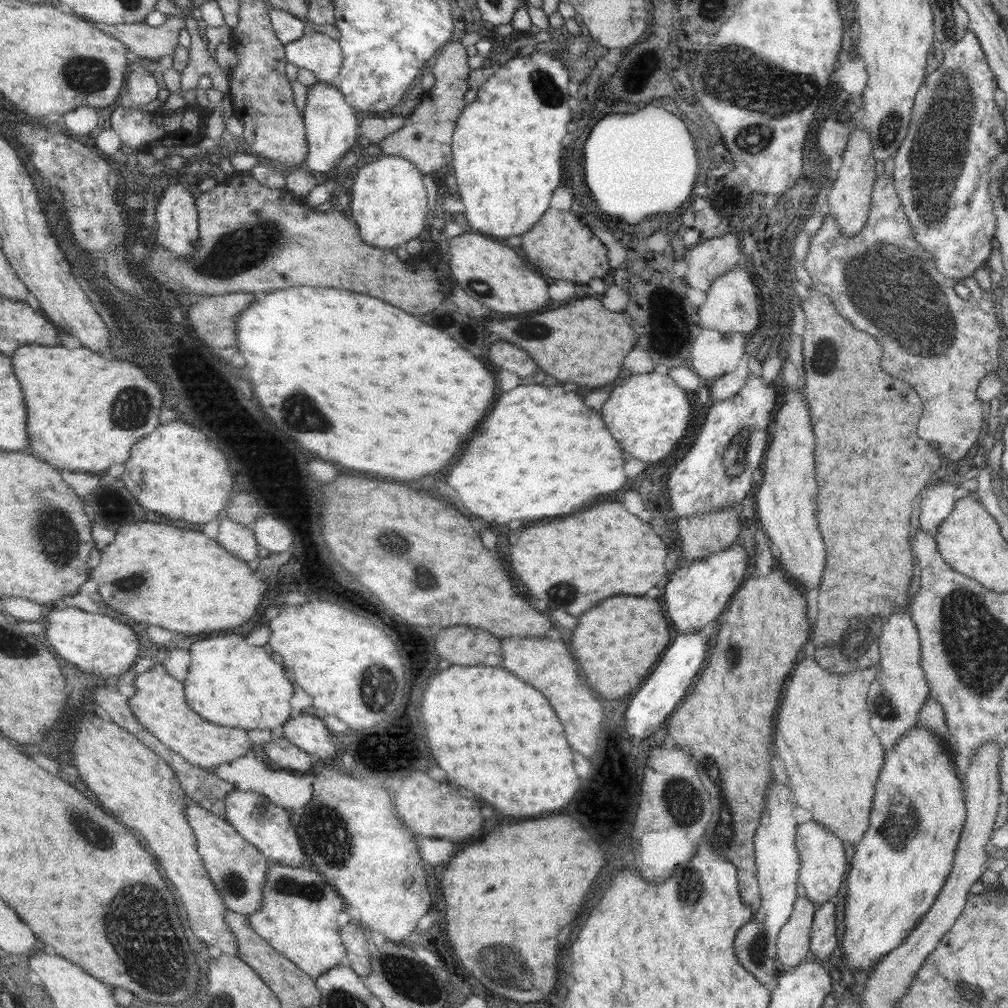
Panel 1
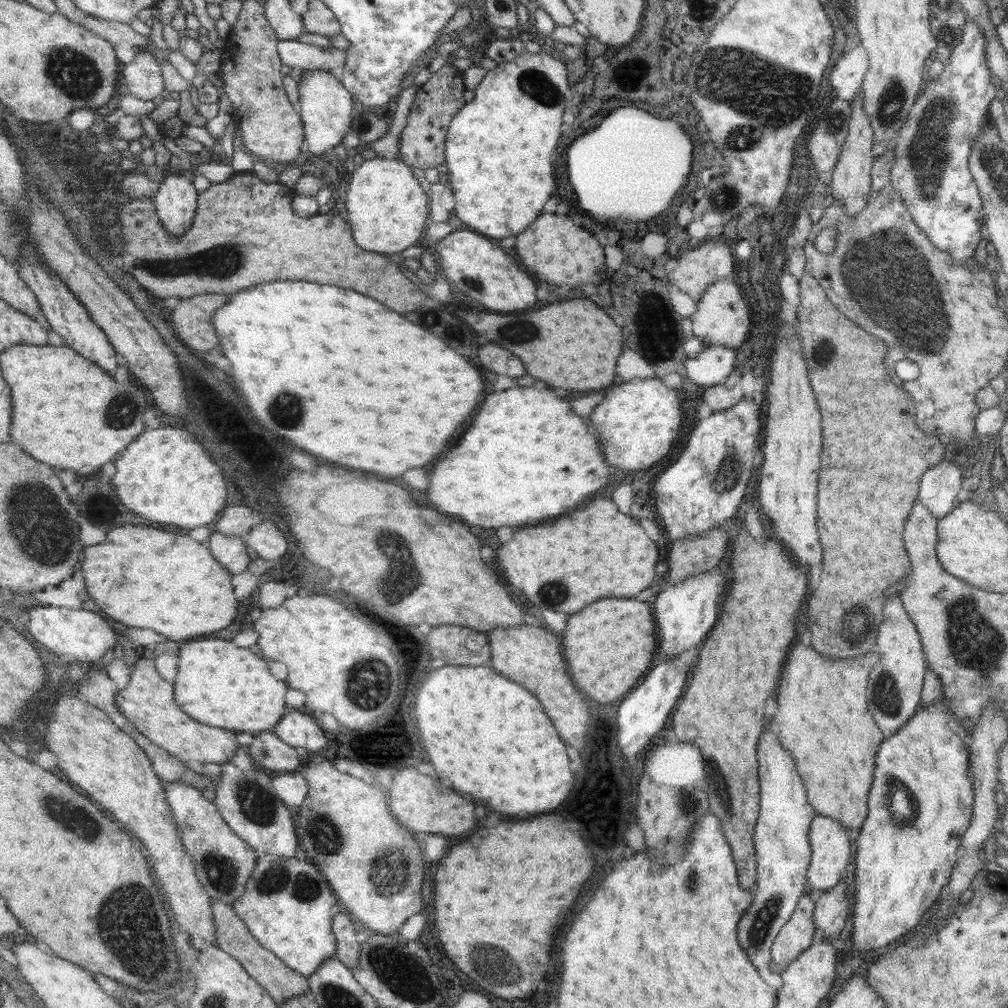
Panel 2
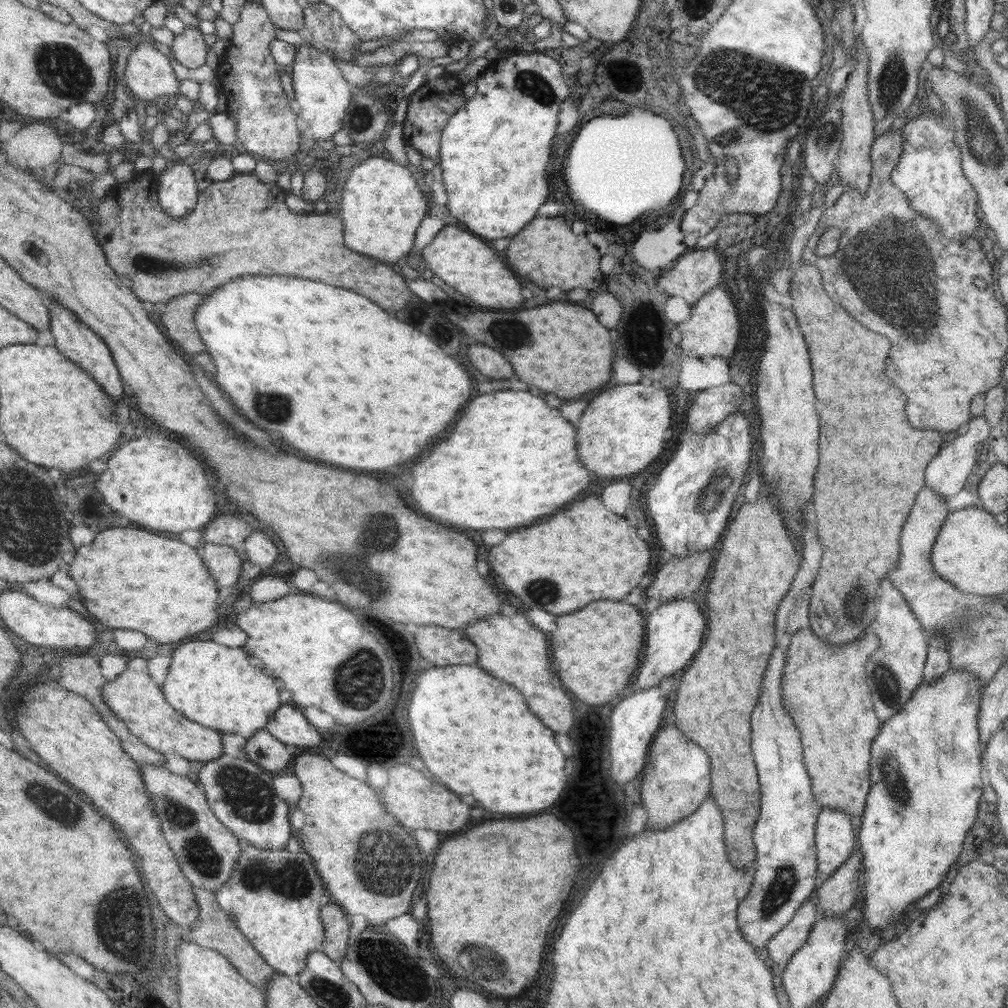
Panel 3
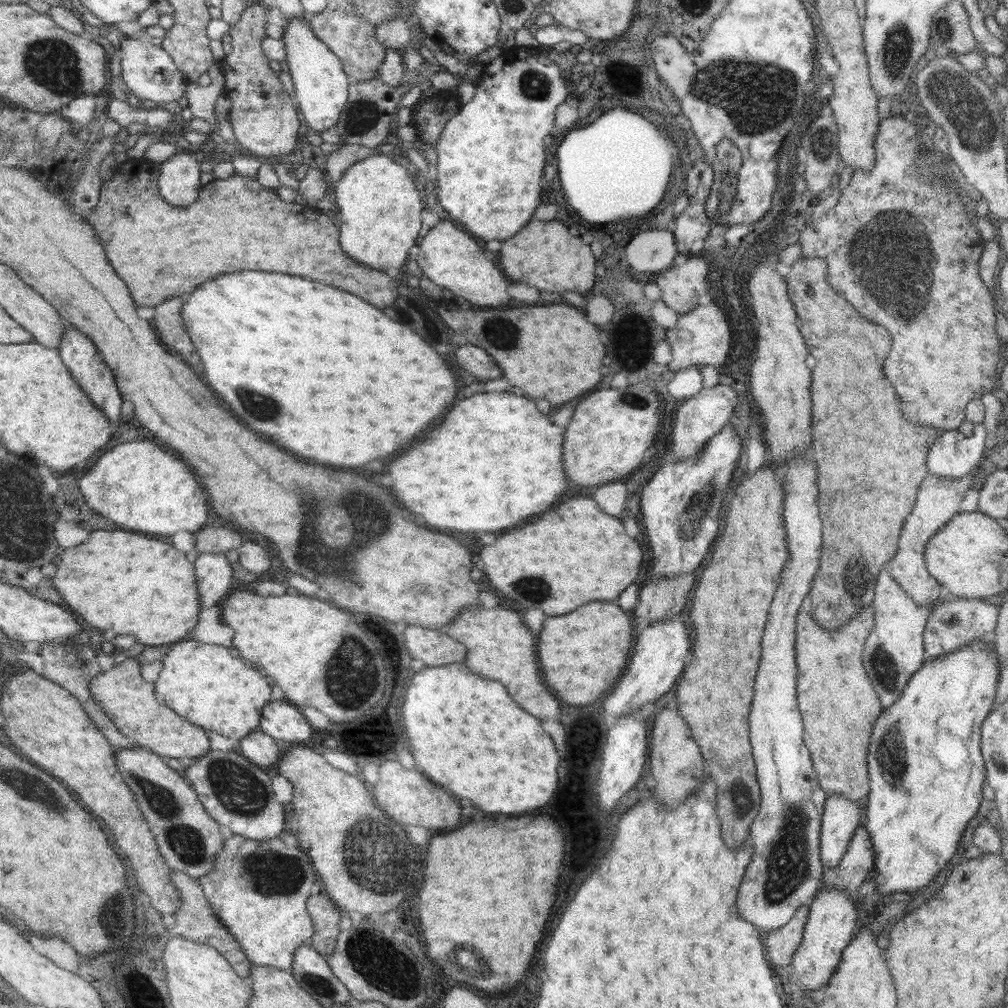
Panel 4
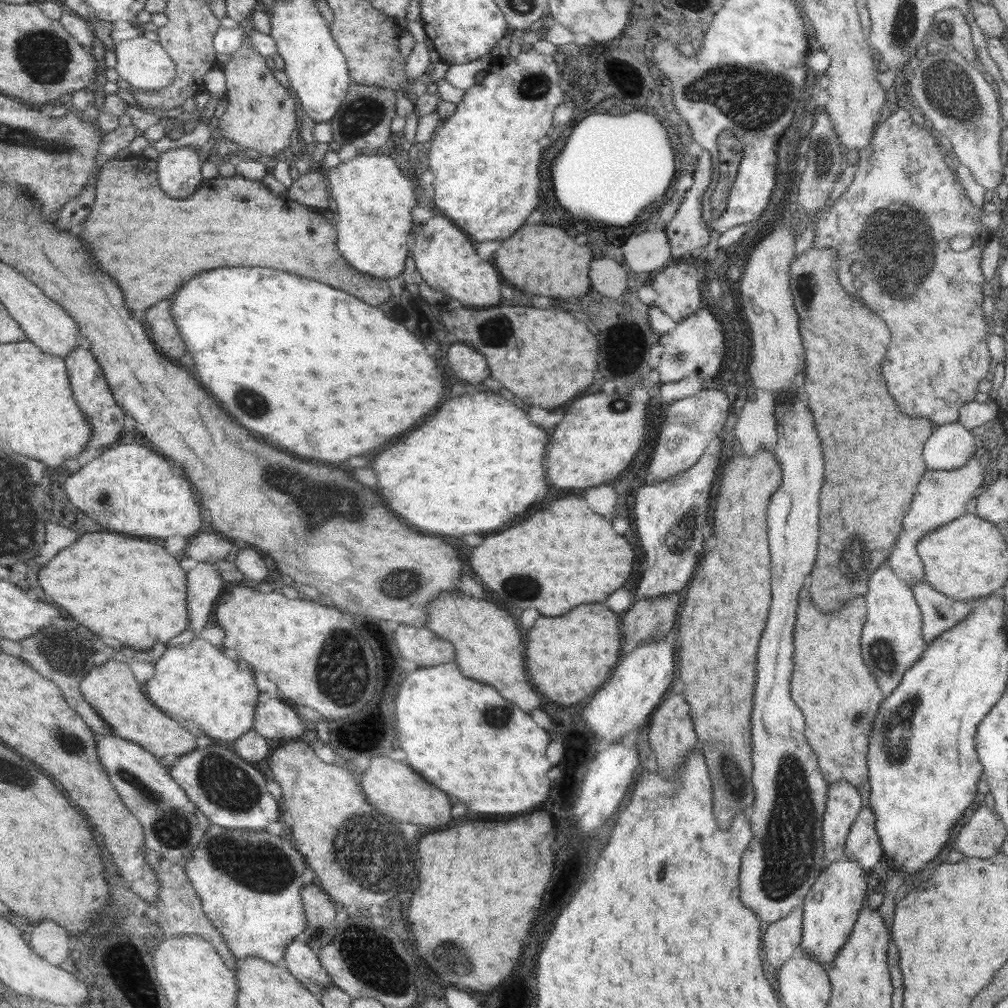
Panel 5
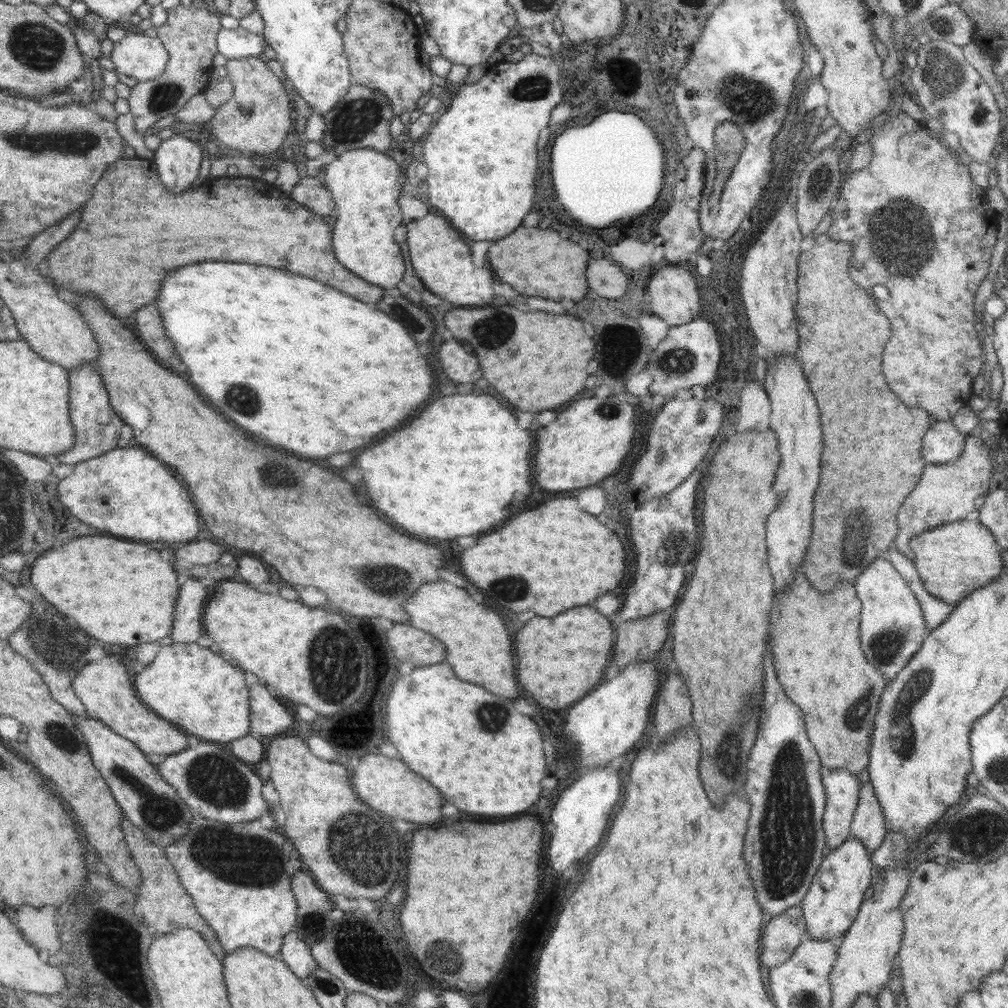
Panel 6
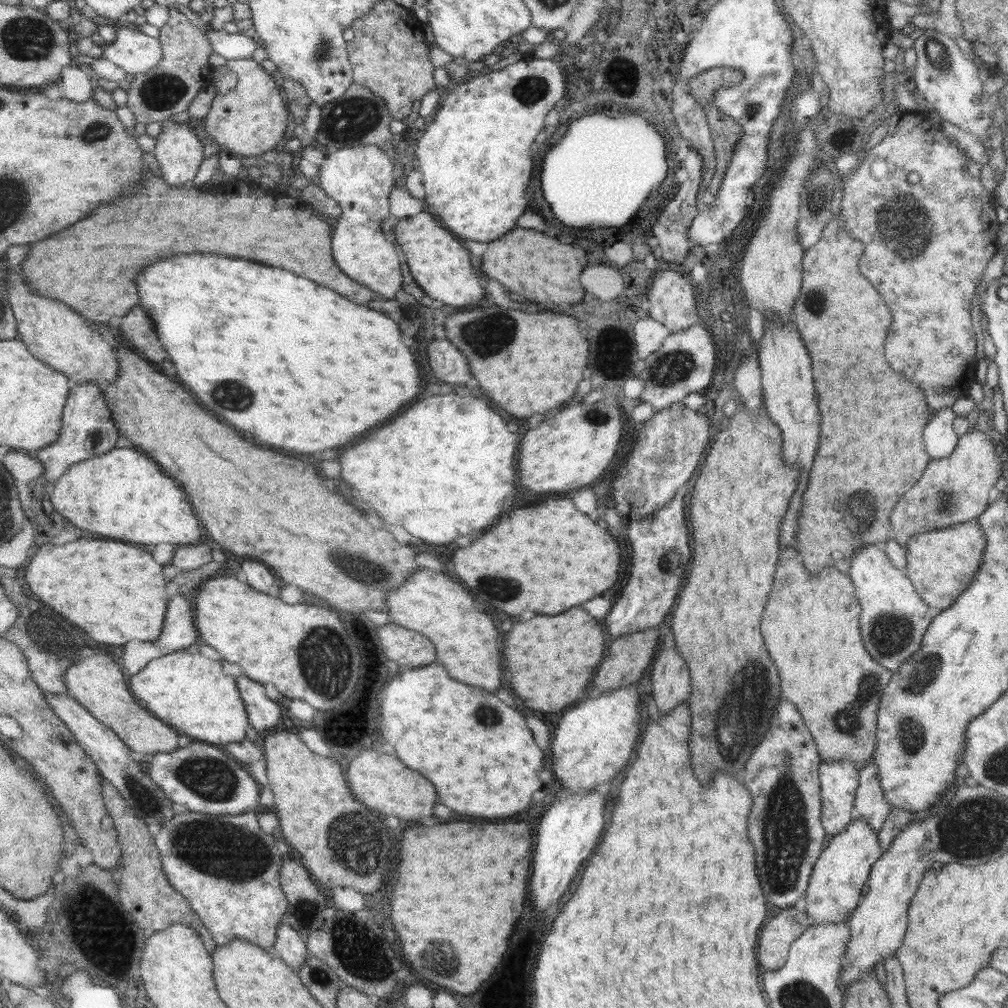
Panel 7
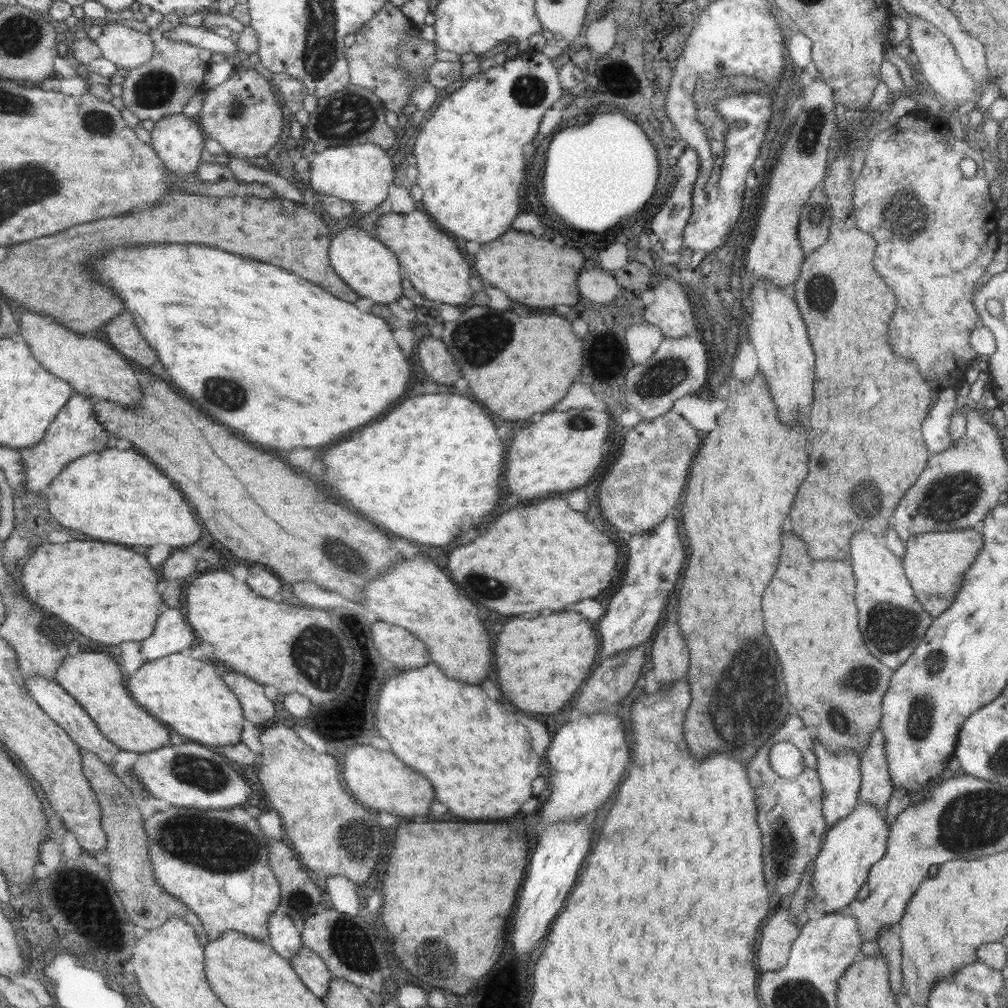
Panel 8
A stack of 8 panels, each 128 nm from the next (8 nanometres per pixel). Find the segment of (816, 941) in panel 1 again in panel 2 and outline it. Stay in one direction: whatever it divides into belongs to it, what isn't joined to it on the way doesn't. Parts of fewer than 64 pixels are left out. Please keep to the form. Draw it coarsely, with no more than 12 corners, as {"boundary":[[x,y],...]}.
{"boundary":[[848,885],[820,893],[817,936],[838,943],[848,913]]}

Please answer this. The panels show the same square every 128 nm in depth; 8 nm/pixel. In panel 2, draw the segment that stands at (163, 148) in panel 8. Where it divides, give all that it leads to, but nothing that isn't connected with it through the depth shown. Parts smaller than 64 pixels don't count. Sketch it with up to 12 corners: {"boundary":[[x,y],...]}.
{"boundary":[[177,170],[160,183],[155,214],[172,236],[190,228],[198,192]]}

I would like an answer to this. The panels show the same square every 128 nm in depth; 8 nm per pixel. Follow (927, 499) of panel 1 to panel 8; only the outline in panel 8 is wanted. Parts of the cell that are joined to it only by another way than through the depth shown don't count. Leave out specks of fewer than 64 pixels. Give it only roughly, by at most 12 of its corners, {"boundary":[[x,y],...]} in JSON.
{"boundary":[[954,388],[940,392],[921,424],[930,454],[952,446],[949,428],[960,404]]}

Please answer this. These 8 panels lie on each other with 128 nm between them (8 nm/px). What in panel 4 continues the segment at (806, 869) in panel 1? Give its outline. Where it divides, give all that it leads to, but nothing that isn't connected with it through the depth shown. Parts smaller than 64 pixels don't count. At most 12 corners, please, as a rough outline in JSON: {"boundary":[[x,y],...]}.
{"boundary":[[827,796],[820,829],[824,867],[838,866],[859,826],[860,806]]}

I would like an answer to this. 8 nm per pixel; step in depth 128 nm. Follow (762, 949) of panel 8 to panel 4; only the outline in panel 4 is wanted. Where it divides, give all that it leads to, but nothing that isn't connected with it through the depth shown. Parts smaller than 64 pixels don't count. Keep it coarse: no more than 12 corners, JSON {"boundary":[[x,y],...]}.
{"boundary":[[809,905],[788,924],[770,930],[770,965],[788,968],[803,939]]}

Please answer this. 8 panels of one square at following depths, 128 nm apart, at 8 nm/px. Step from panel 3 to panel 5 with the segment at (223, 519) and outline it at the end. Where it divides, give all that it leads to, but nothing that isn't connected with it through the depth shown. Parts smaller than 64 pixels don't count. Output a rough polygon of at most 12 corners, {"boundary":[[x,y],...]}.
{"boundary":[[197,533],[186,554],[197,562],[224,559],[238,552],[232,540]]}

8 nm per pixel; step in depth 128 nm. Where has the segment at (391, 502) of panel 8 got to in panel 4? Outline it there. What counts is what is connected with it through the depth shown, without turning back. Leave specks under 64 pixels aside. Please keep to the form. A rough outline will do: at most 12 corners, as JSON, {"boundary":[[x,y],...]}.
{"boundary":[[456,402],[390,464],[428,526],[496,532],[568,490],[564,428]]}

